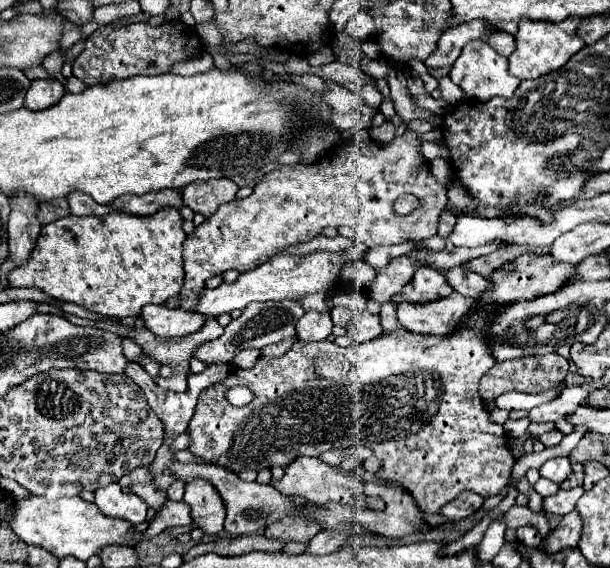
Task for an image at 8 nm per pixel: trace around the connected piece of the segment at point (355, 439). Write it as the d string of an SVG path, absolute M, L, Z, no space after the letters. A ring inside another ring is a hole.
M524 253L504 263L488 277L490 289L476 299L476 307L464 321L444 337L398 329L348 349L330 341L308 343L296 339L290 351L282 357L260 357L252 369L236 369L224 381L200 393L194 417L188 425L192 439L188 449L206 463L216 463L238 473L242 469L260 471L274 465L286 467L296 457L320 457L324 451L340 445L364 445L382 459L380 479L400 483L408 489L424 513L440 513L440 509L462 491L474 491L482 497L498 495L510 481L514 457L508 449L508 437L504 435L502 425L490 421L490 413L478 393L478 381L496 363L488 347L488 325L504 305L554 293L574 277L576 267L572 265L558 263L550 255ZM238 385L244 385L254 393L254 399L244 407L234 407L226 399L226 391Z

